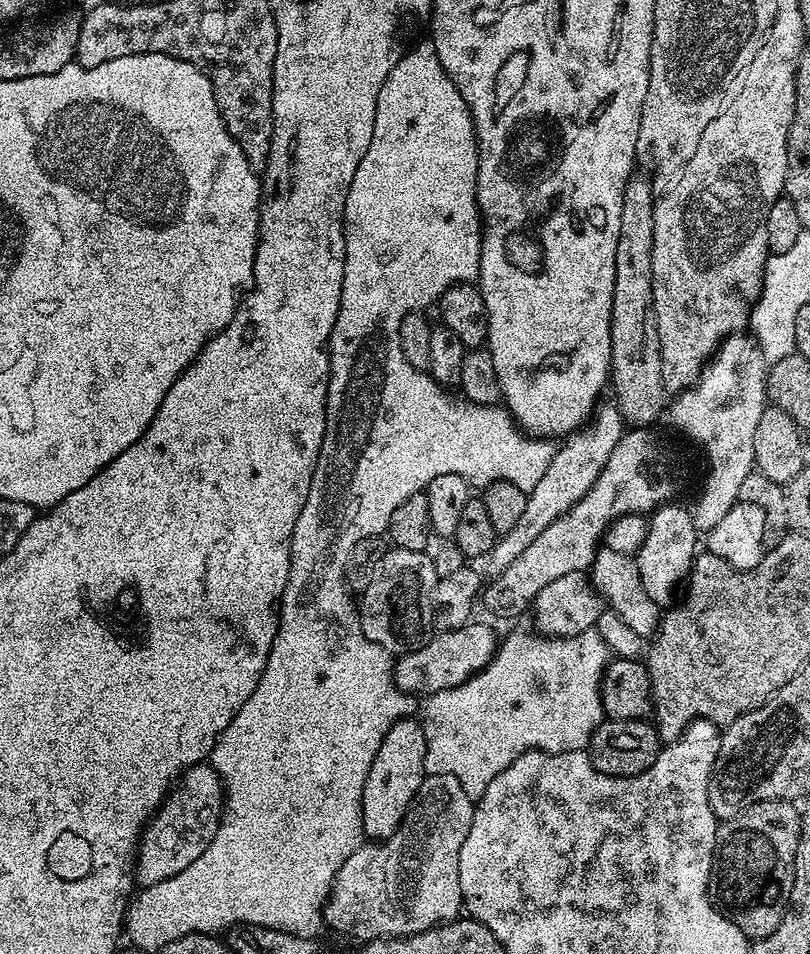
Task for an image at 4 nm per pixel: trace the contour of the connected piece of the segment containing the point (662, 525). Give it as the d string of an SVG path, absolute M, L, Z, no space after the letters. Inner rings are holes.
M676 503L662 504L647 517L646 542L642 542L634 557L646 594L650 594L650 598L654 598L654 602L661 606L671 605L677 599L676 587L679 584L681 587L687 581L688 573L692 570L692 561L698 552L698 533L691 511L685 505L683 508Z

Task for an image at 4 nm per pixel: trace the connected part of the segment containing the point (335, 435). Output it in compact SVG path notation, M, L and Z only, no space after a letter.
M431 42L413 43L405 52L404 56L398 62L398 66L394 66L394 70L390 70L390 74L386 78L386 82L382 86L382 90L378 90L378 106L374 114L374 138L370 138L370 146L366 150L366 154L362 158L362 162L358 162L358 170L354 170L354 182L350 182L350 190L346 194L346 202L344 203L344 277L342 278L342 298L340 299L340 309L336 315L334 322L334 330L332 336L328 339L328 405L326 406L326 434L324 441L320 447L320 457L316 463L314 470L314 478L310 482L310 494L306 498L306 502L302 506L302 514L298 514L298 522L294 526L294 534L292 535L292 549L290 550L290 574L286 582L286 590L280 595L278 605L278 627L276 637L274 638L274 646L270 650L270 654L266 658L266 670L262 674L262 678L258 682L258 686L254 690L254 694L250 694L250 698L246 698L246 702L242 702L242 710L238 710L238 714L234 714L234 718L230 722L230 726L226 726L226 730L218 738L218 742L212 748L210 763L216 773L220 775L220 781L224 783L224 811L220 817L220 825L218 826L218 834L214 834L214 842L210 842L210 846L206 850L206 854L202 858L198 858L198 862L192 864L192 872L212 872L212 868L216 868L216 860L224 860L224 856L228 856L228 860L232 860L232 884L220 884L220 892L216 892L216 888L212 888L212 896L220 896L220 900L228 900L228 908L232 908L232 912L236 912L236 916L248 916L248 924L254 923L255 920L268 920L268 928L278 931L292 932L298 936L319 937L320 928L325 927L324 923L324 903L328 901L328 895L332 889L334 878L338 874L338 870L342 866L342 862L346 862L346 858L350 858L350 854L354 854L354 850L360 847L365 839L364 827L362 826L362 790L366 782L366 774L370 774L370 766L374 762L374 758L378 754L378 746L382 746L382 738L386 738L386 734L390 730L390 726L394 726L396 720L402 720L411 717L417 711L417 697L402 692L396 684L396 679L392 677L392 669L394 667L393 653L387 652L382 646L378 646L374 642L370 642L370 638L366 638L366 634L360 625L360 614L357 605L354 603L353 593L345 583L345 568L351 558L352 551L363 540L372 537L379 537L381 534L387 533L388 523L390 522L390 514L394 514L394 510L398 510L398 506L402 506L402 502L406 502L406 498L410 498L414 494L424 492L430 482L439 475L460 475L469 486L476 490L488 488L492 483L499 480L508 482L526 493L534 490L534 486L538 486L538 481L542 479L542 474L546 474L550 462L554 458L556 448L553 441L548 438L537 438L529 436L527 432L521 430L516 421L503 407L484 407L474 404L468 399L460 398L456 400L444 400L445 389L439 384L434 377L428 375L427 371L415 368L403 357L400 344L394 338L393 321L384 320L387 316L400 318L405 313L423 313L426 309L437 303L438 297L442 291L442 283L440 280L448 280L444 282L455 282L458 284L467 284L475 281L480 275L480 238L482 235L482 221L480 218L480 207L476 201L476 179L478 178L478 158L480 157L480 148L476 145L476 131L472 125L472 115L466 106L466 102L462 98L462 94L458 94L458 86L454 86L454 82L450 82L450 78L446 74L446 70L442 70L442 62L438 62L438 54L434 50Z

